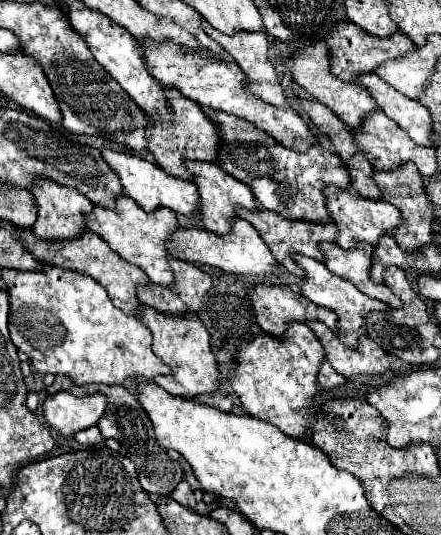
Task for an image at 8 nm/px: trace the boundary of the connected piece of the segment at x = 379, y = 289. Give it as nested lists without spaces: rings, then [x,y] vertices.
[[[320,245],[320,247],[326,257],[324,265],[332,273],[352,281],[364,295],[386,303],[388,307],[400,309],[404,305],[386,285],[376,285],[370,279],[370,265],[372,265],[372,253],[374,253],[372,245],[360,245],[352,251],[342,249],[340,245]]]

